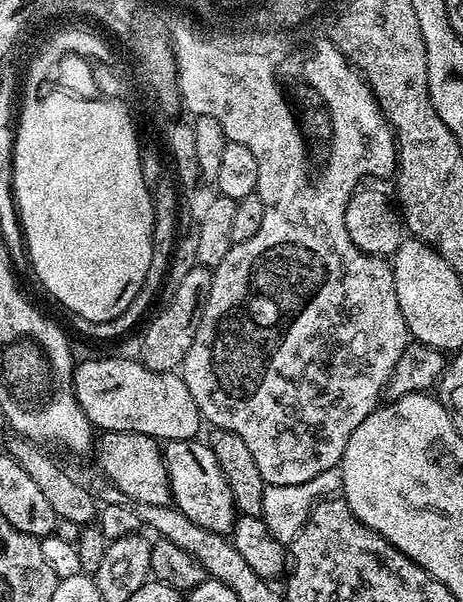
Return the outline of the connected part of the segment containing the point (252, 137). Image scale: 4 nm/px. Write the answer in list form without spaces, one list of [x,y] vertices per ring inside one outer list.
[[[186,21],[186,22],[188,22],[188,23],[178,23],[178,24],[176,24],[176,25],[175,25],[175,23],[174,23],[174,24],[173,24],[173,26],[171,26],[171,27],[170,27],[170,37],[171,37],[171,41],[172,41],[172,43],[173,43],[173,44],[174,44],[174,60],[175,60],[175,61],[176,61],[176,69],[177,69],[177,70],[178,70],[178,88],[179,88],[179,89],[180,89],[180,93],[181,93],[181,94],[182,94],[182,106],[183,106],[183,108],[185,108],[185,110],[186,110],[186,111],[187,111],[187,112],[188,112],[188,111],[189,111],[189,110],[190,110],[190,111],[191,111],[191,113],[192,113],[192,114],[191,114],[191,116],[194,116],[194,117],[197,117],[197,116],[199,116],[199,115],[207,115],[207,116],[208,116],[208,117],[212,117],[212,118],[213,118],[213,119],[214,119],[214,120],[215,120],[215,121],[216,121],[216,122],[217,122],[217,123],[219,123],[219,125],[220,125],[220,129],[224,129],[224,133],[225,133],[225,134],[226,134],[226,137],[227,137],[227,140],[229,140],[229,142],[231,142],[231,143],[239,143],[239,144],[240,144],[240,145],[248,145],[248,150],[250,150],[250,152],[252,152],[252,153],[253,153],[253,155],[255,155],[255,156],[256,156],[256,169],[257,169],[257,170],[258,170],[258,190],[257,190],[257,192],[256,192],[256,193],[257,193],[257,194],[258,194],[258,196],[259,196],[259,197],[260,197],[260,201],[264,201],[264,221],[263,221],[263,222],[262,222],[262,224],[261,224],[261,225],[260,225],[260,230],[258,230],[258,232],[256,232],[256,234],[255,234],[255,235],[253,235],[253,236],[252,236],[252,237],[248,237],[248,241],[240,241],[240,242],[239,242],[239,243],[236,243],[236,244],[234,244],[234,246],[233,246],[233,247],[231,247],[231,249],[230,249],[230,252],[229,252],[229,253],[228,253],[228,257],[224,257],[224,261],[220,261],[220,265],[219,265],[219,266],[218,266],[218,267],[216,267],[216,268],[213,268],[213,273],[214,273],[214,276],[213,276],[213,277],[212,277],[212,289],[211,289],[211,290],[210,290],[210,292],[209,292],[209,293],[208,293],[208,297],[207,297],[207,298],[206,298],[206,304],[205,304],[205,305],[203,305],[203,306],[202,306],[202,316],[201,316],[201,317],[200,317],[200,325],[199,325],[199,326],[198,326],[198,328],[197,328],[197,329],[196,329],[196,337],[195,337],[195,338],[194,338],[194,340],[193,340],[193,341],[192,341],[192,349],[188,349],[188,353],[187,353],[187,354],[186,354],[186,356],[185,356],[185,357],[184,357],[184,361],[183,361],[183,362],[182,362],[182,365],[181,365],[181,368],[180,368],[180,374],[181,374],[181,376],[182,376],[182,380],[183,380],[183,381],[184,381],[184,385],[188,385],[188,393],[192,393],[192,401],[196,401],[196,405],[197,405],[197,406],[198,406],[198,412],[200,412],[200,414],[202,414],[202,417],[203,417],[203,420],[205,420],[205,422],[206,422],[206,423],[207,423],[207,424],[209,424],[209,426],[210,426],[210,427],[211,427],[211,428],[214,428],[214,429],[228,429],[228,430],[229,430],[229,431],[231,431],[231,432],[232,432],[232,433],[236,433],[236,437],[241,437],[241,438],[242,438],[242,440],[243,440],[243,441],[245,441],[245,443],[246,443],[246,444],[248,444],[248,450],[249,450],[249,451],[250,451],[250,452],[251,452],[251,453],[252,453],[252,457],[253,457],[253,459],[254,459],[254,460],[255,460],[255,461],[256,461],[256,469],[260,469],[260,477],[261,477],[261,478],[262,478],[262,480],[264,480],[264,482],[265,482],[265,483],[267,483],[267,485],[269,485],[269,486],[272,486],[272,487],[295,487],[295,486],[296,486],[296,485],[304,485],[304,481],[312,481],[312,477],[320,477],[320,473],[324,473],[324,472],[325,472],[325,471],[327,471],[327,470],[328,470],[328,469],[332,469],[332,468],[333,468],[333,467],[338,467],[338,466],[339,466],[339,464],[341,464],[341,461],[342,461],[342,454],[343,454],[343,453],[344,453],[344,445],[348,445],[348,437],[352,437],[352,432],[354,432],[354,431],[355,431],[355,430],[356,430],[356,425],[360,425],[360,421],[364,421],[364,417],[368,417],[368,413],[372,413],[372,412],[373,412],[373,411],[375,411],[375,410],[376,410],[376,408],[377,408],[377,407],[378,407],[378,406],[380,406],[380,400],[381,400],[381,399],[382,399],[382,398],[383,398],[383,396],[382,396],[382,397],[381,397],[381,395],[382,395],[382,391],[383,391],[383,395],[384,395],[384,392],[385,392],[385,391],[386,391],[386,390],[387,390],[387,387],[388,387],[388,384],[389,384],[389,381],[390,381],[390,378],[391,378],[391,377],[392,377],[392,373],[393,373],[393,372],[394,372],[394,370],[395,370],[395,369],[396,369],[396,361],[400,361],[400,357],[401,357],[401,356],[402,356],[402,354],[403,354],[403,353],[404,353],[404,352],[405,352],[405,351],[406,351],[406,348],[407,348],[407,346],[408,346],[408,344],[409,344],[409,343],[410,343],[410,342],[411,342],[411,339],[412,339],[412,336],[411,336],[411,334],[410,334],[410,332],[409,332],[409,331],[407,331],[407,329],[406,329],[406,322],[405,322],[405,321],[404,321],[404,313],[400,313],[400,301],[396,301],[396,285],[395,285],[395,284],[394,284],[394,268],[393,268],[393,266],[391,266],[391,264],[390,264],[390,263],[389,263],[389,262],[387,262],[387,260],[386,260],[386,259],[385,259],[385,258],[383,258],[383,256],[381,256],[381,255],[369,255],[369,254],[368,254],[368,253],[364,253],[364,252],[363,252],[363,251],[362,251],[362,250],[361,250],[361,249],[359,249],[359,248],[358,248],[358,246],[357,246],[357,245],[356,245],[356,241],[352,241],[352,237],[348,237],[348,225],[344,225],[344,213],[345,213],[345,212],[346,212],[346,210],[347,210],[347,209],[348,209],[348,201],[349,201],[349,200],[350,200],[350,197],[351,197],[351,195],[353,195],[353,194],[354,194],[354,192],[355,192],[355,190],[356,190],[356,188],[357,188],[357,187],[358,187],[358,186],[359,186],[359,184],[361,184],[361,183],[358,183],[358,182],[360,182],[360,181],[361,181],[361,179],[362,179],[362,178],[364,178],[364,177],[365,177],[365,175],[375,175],[375,177],[376,177],[376,178],[378,178],[378,179],[386,179],[386,178],[388,178],[388,177],[389,177],[389,175],[390,175],[390,178],[391,178],[391,176],[393,176],[393,175],[394,175],[394,174],[395,174],[395,171],[396,171],[396,168],[397,168],[397,166],[398,166],[398,145],[397,145],[397,143],[395,143],[395,142],[394,142],[394,128],[393,128],[393,127],[391,127],[391,126],[390,126],[390,122],[389,122],[389,121],[387,121],[387,119],[386,119],[386,114],[385,114],[385,113],[383,113],[383,112],[382,112],[382,107],[381,107],[381,106],[380,106],[380,104],[378,104],[378,98],[376,98],[376,96],[374,96],[374,94],[373,94],[373,93],[372,93],[372,89],[371,89],[371,88],[370,88],[370,87],[369,87],[369,86],[368,86],[368,84],[367,84],[367,83],[366,83],[366,80],[365,80],[365,79],[363,79],[363,78],[362,78],[362,76],[361,76],[361,74],[359,74],[359,72],[358,72],[358,71],[357,71],[357,70],[355,70],[355,68],[353,68],[353,67],[351,67],[351,66],[350,66],[350,64],[349,64],[349,63],[347,63],[347,62],[346,62],[346,58],[344,58],[344,57],[343,57],[343,55],[342,55],[342,54],[341,54],[341,53],[340,53],[340,49],[339,49],[339,48],[338,48],[338,47],[337,47],[337,45],[336,45],[336,44],[334,44],[334,43],[333,43],[333,42],[332,42],[332,40],[330,40],[330,38],[328,38],[328,37],[322,37],[322,39],[318,39],[318,40],[316,40],[316,41],[315,41],[315,43],[297,43],[297,41],[296,41],[296,40],[294,40],[294,39],[291,39],[291,38],[294,38],[294,37],[291,37],[291,36],[290,36],[290,35],[289,35],[289,34],[284,34],[284,35],[283,35],[283,36],[282,36],[282,37],[272,37],[272,35],[271,35],[271,34],[265,34],[265,33],[258,33],[258,32],[254,32],[254,31],[245,31],[245,30],[242,30],[242,29],[238,29],[238,30],[237,30],[237,31],[238,31],[238,32],[236,32],[236,33],[235,33],[235,35],[205,35],[205,33],[204,33],[204,32],[202,32],[202,31],[201,31],[201,29],[200,29],[200,28],[202,28],[202,27],[201,27],[201,26],[198,26],[198,25],[195,25],[195,24],[194,24],[194,23],[193,23],[193,22],[190,22],[190,21]]]

